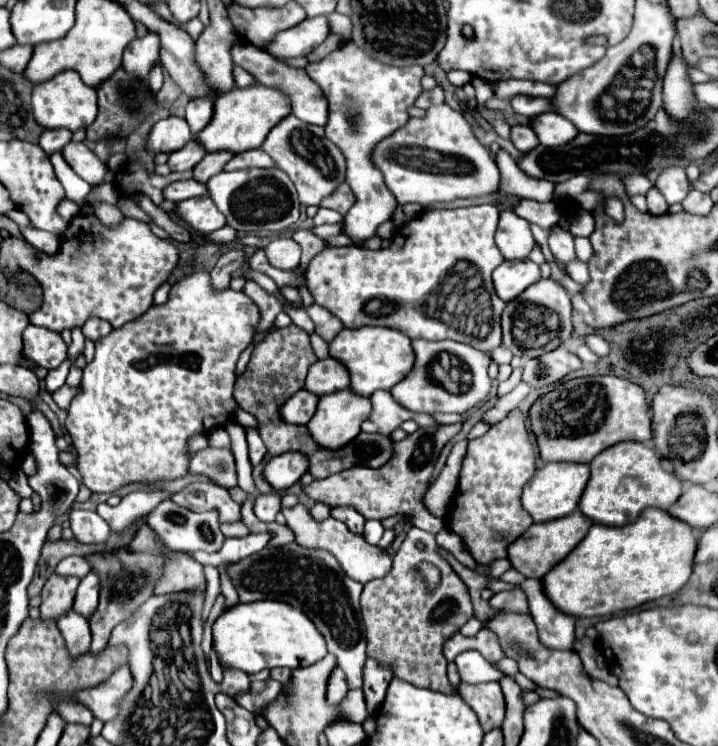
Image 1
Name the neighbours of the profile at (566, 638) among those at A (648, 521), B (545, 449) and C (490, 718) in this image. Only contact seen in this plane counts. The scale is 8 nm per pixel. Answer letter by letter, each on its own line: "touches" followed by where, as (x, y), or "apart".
A: touches (554, 604)
B: apart
C: apart

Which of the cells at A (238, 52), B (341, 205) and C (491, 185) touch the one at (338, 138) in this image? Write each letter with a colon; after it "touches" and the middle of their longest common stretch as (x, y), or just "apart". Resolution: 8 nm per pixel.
A: touches (322, 92)
B: touches (354, 196)
C: touches (378, 168)

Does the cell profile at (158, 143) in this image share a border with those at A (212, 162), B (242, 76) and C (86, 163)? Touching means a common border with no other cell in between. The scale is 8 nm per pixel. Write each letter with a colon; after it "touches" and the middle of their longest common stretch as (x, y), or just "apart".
A: apart
B: apart
C: apart

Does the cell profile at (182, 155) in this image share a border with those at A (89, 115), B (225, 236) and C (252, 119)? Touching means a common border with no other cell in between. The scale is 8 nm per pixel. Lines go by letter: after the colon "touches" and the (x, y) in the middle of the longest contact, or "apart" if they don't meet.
A: apart
B: apart
C: touches (200, 143)

